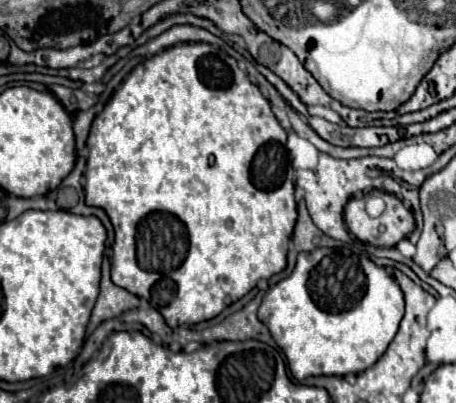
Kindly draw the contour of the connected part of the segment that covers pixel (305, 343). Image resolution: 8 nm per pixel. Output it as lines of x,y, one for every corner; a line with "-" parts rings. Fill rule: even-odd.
347,246
343,248
317,248
313,252
301,252
297,256
295,270
267,290
259,306
259,320
267,324
271,336
285,352
289,370
297,380
307,376
345,376
349,372
359,374
373,366
391,340
395,338
405,312
405,298
397,280
377,266
369,256
355,254

